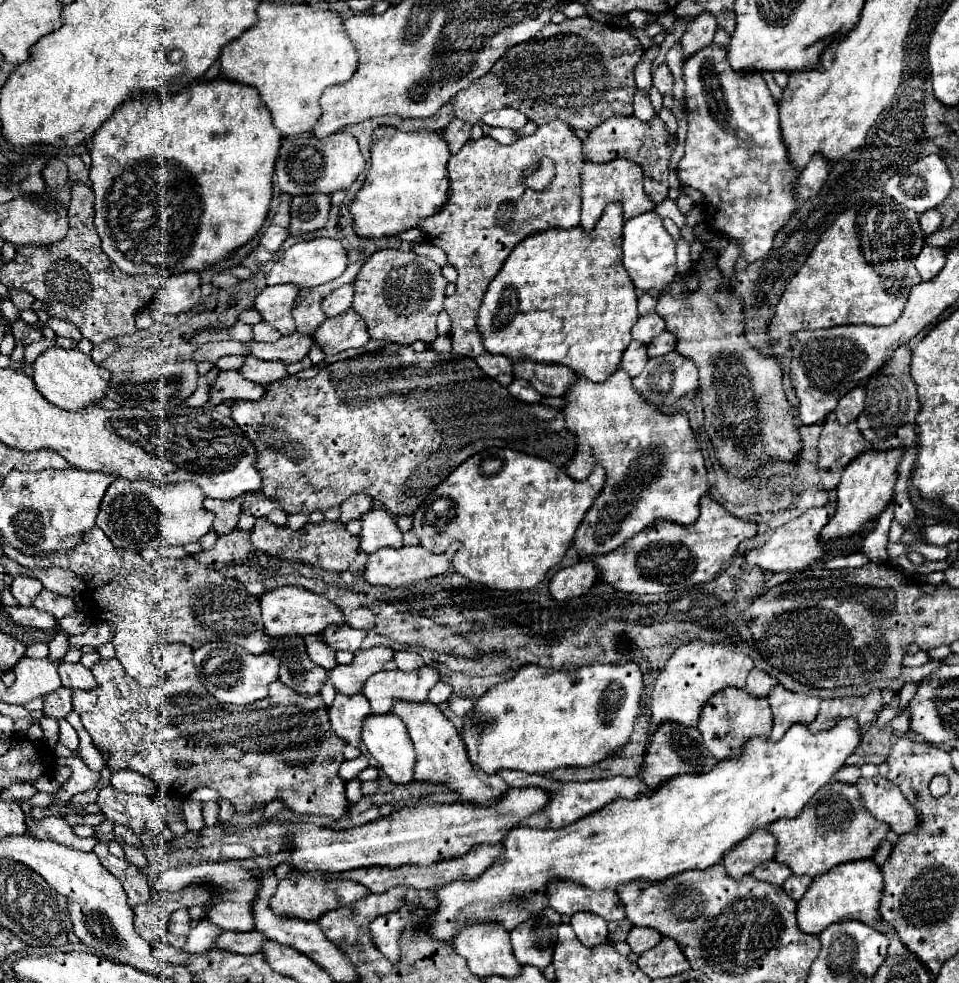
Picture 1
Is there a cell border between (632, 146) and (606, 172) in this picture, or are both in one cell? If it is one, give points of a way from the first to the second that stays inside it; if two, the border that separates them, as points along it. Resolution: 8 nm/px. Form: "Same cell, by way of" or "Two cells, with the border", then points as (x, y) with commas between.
Two cells, with the border (585, 160), (590, 160), (594, 163), (630, 160), (638, 164), (639, 168), (642, 168), (644, 172), (644, 191), (654, 202)

